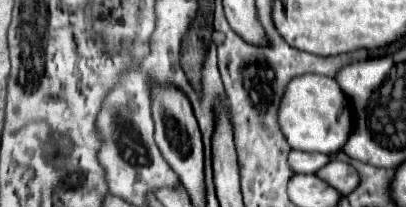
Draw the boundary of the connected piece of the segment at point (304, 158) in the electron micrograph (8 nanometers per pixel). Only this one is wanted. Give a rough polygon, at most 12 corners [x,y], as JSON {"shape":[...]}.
{"shape":[[289,152],[289,168],[315,174],[327,162],[327,154]]}

